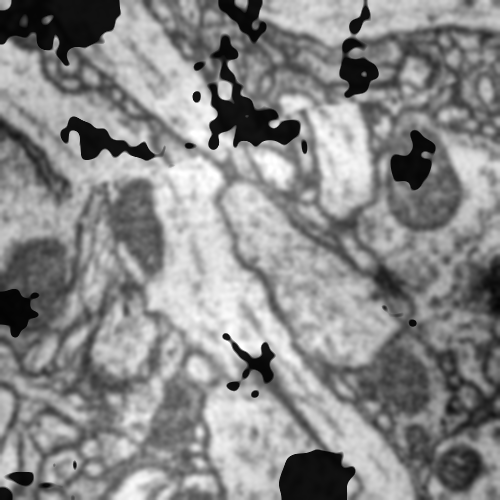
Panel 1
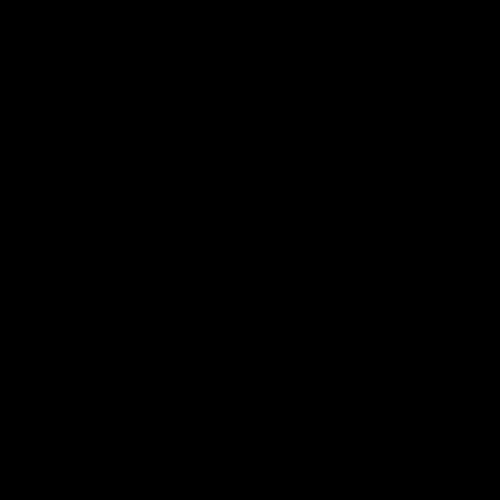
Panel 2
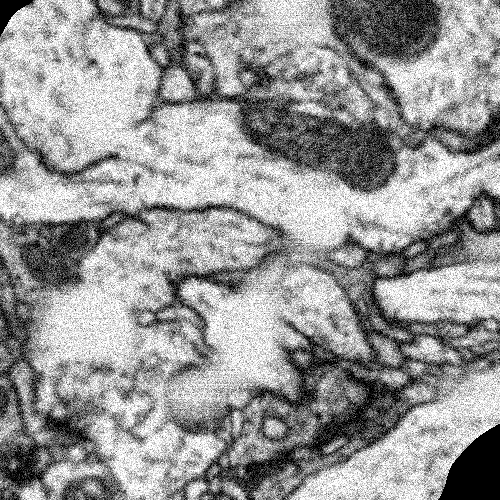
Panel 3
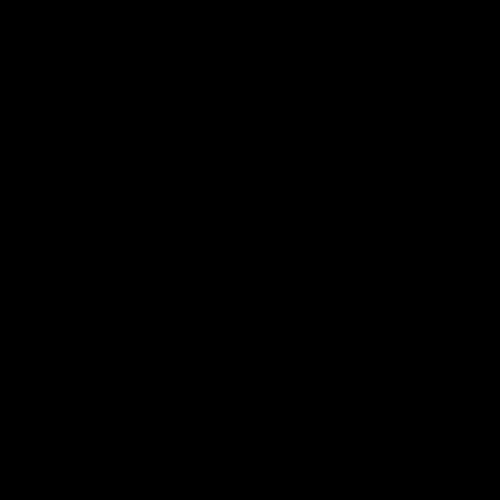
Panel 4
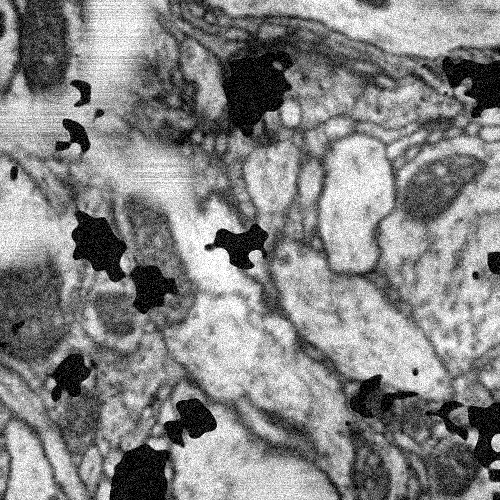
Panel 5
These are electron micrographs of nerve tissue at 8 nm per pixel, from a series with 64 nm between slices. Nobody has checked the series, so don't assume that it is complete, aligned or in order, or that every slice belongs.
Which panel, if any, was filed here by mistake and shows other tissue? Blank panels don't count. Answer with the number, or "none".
none

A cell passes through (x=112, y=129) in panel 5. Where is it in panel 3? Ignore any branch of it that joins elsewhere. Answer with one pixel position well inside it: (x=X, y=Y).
(x=440, y=240)

